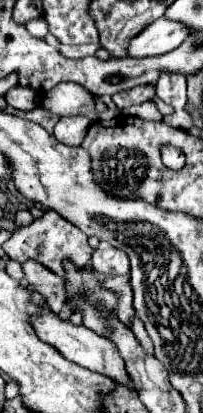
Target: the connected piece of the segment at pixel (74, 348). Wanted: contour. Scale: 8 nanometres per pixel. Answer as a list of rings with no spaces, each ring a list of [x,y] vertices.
[[[41,306],[41,312],[43,312],[43,314],[33,320],[33,322],[35,322],[33,326],[35,326],[35,330],[37,330],[37,334],[39,334],[41,340],[45,340],[47,344],[55,346],[67,360],[71,360],[71,362],[75,362],[75,364],[79,364],[79,366],[83,366],[83,368],[87,368],[87,370],[91,370],[91,372],[109,376],[113,382],[135,390],[135,384],[131,384],[131,378],[127,376],[123,358],[119,356],[119,352],[117,352],[115,344],[111,344],[111,340],[107,340],[107,338],[103,338],[103,336],[91,332],[91,330],[85,328],[85,326],[75,326],[75,324],[71,324],[71,322],[61,320],[61,318],[59,318],[55,312],[51,312],[49,308],[43,308],[43,306]]]

